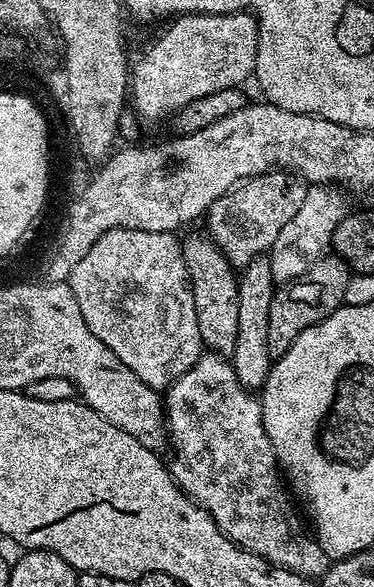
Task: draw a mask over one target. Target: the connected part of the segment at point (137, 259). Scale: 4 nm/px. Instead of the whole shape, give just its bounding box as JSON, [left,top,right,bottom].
[67,228,203,390]

